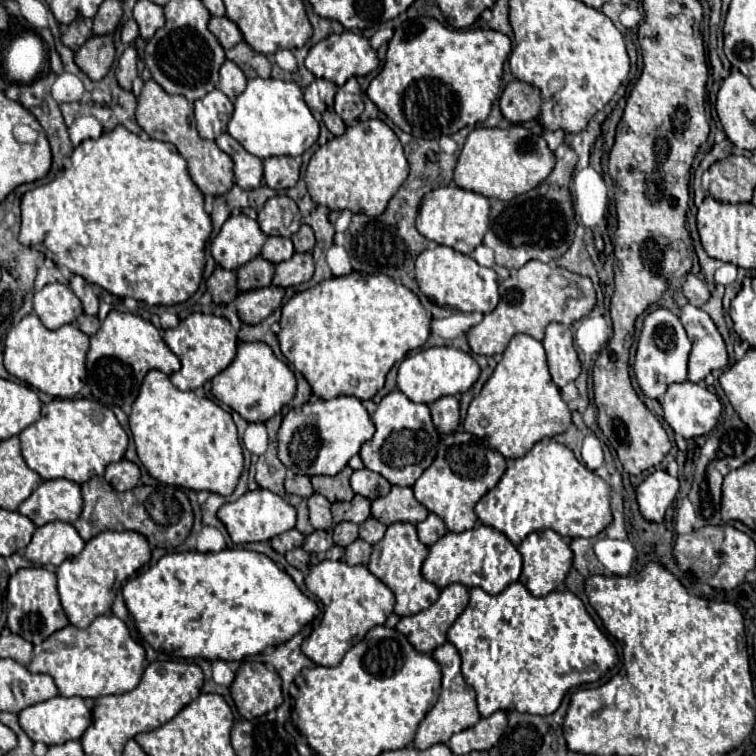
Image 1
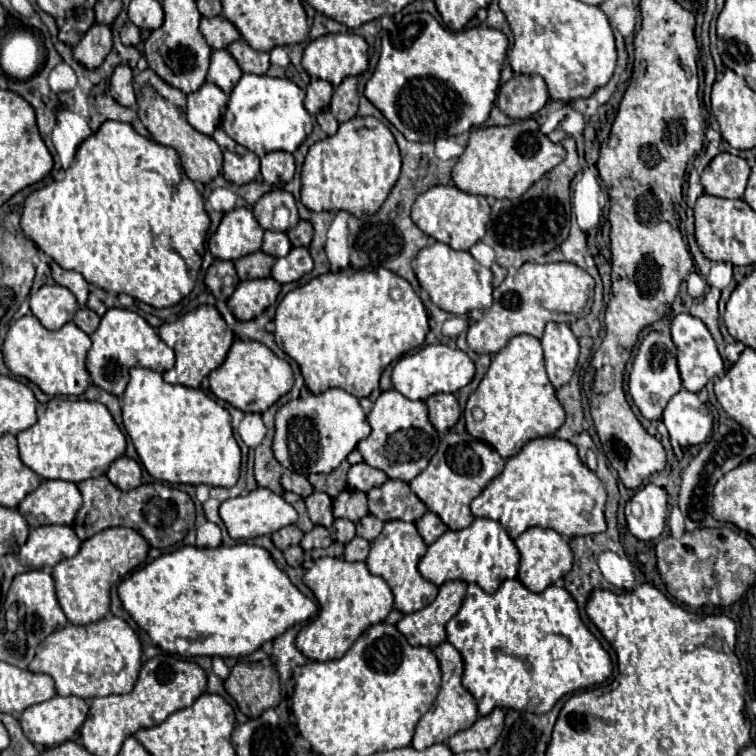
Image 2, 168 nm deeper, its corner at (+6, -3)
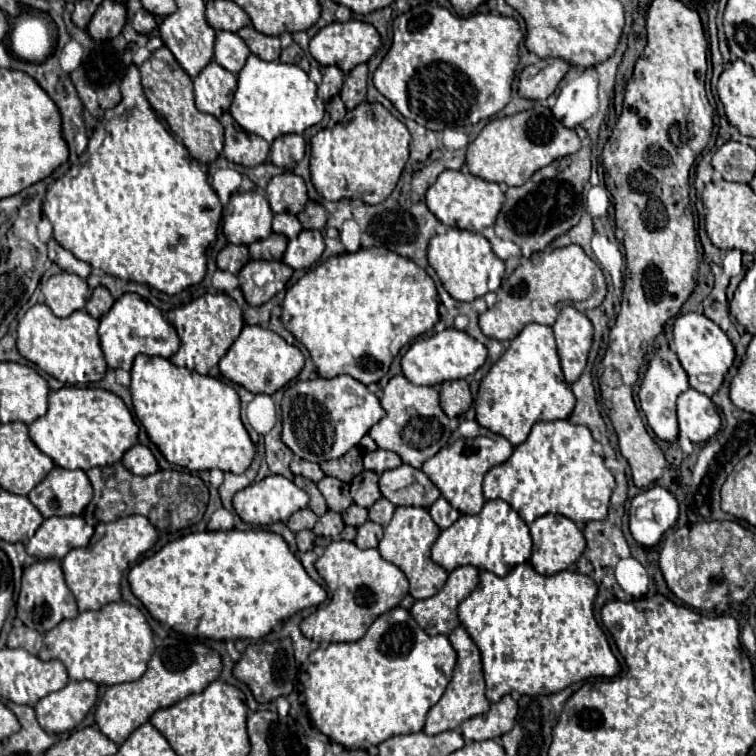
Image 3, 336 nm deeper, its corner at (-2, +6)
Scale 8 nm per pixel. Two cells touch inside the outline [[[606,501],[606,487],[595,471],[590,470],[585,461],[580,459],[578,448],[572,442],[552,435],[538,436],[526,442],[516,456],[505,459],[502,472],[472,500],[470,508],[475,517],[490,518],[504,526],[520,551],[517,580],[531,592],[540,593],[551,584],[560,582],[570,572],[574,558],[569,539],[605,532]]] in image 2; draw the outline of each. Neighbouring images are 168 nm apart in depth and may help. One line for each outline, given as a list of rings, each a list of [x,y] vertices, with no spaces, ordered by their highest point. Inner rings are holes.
[[[552,435],[526,442],[516,456],[505,459],[502,472],[472,500],[470,508],[475,517],[500,522],[512,540],[535,526],[552,528],[572,539],[605,532],[606,501],[606,487],[580,459],[578,448]]]
[[[539,526],[528,528],[515,538],[515,543],[520,551],[517,580],[520,580],[531,592],[540,593],[551,584],[560,582],[573,566],[574,558],[569,539],[552,528],[539,528]]]

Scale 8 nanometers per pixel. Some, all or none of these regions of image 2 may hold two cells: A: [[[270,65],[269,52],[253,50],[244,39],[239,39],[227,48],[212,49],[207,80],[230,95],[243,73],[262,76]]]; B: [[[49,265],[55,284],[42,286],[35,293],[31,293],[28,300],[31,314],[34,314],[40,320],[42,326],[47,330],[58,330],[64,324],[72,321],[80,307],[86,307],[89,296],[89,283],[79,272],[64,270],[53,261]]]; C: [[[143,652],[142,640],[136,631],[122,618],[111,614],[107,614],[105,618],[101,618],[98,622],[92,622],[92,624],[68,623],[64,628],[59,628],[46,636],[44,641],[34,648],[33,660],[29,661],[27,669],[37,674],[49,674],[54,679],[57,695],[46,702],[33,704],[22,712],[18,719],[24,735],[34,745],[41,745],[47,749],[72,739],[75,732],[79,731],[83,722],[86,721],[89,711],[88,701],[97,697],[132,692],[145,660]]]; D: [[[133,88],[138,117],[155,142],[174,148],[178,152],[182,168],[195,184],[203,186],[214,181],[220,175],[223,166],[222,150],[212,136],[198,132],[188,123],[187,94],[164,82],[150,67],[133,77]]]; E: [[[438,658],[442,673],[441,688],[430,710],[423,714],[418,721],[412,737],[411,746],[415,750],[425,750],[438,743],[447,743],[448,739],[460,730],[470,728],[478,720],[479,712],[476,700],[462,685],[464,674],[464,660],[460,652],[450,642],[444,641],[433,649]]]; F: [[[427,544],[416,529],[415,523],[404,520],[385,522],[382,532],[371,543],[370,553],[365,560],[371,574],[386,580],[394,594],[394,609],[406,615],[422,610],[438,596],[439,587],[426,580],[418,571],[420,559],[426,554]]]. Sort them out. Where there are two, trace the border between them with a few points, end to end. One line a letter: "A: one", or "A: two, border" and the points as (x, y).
A: two, border (224, 49), (233, 57), (242, 73)
B: two, border (55, 284), (63, 285), (81, 306)
C: two, border (57, 695), (78, 695), (88, 700)
D: one
E: one
F: one

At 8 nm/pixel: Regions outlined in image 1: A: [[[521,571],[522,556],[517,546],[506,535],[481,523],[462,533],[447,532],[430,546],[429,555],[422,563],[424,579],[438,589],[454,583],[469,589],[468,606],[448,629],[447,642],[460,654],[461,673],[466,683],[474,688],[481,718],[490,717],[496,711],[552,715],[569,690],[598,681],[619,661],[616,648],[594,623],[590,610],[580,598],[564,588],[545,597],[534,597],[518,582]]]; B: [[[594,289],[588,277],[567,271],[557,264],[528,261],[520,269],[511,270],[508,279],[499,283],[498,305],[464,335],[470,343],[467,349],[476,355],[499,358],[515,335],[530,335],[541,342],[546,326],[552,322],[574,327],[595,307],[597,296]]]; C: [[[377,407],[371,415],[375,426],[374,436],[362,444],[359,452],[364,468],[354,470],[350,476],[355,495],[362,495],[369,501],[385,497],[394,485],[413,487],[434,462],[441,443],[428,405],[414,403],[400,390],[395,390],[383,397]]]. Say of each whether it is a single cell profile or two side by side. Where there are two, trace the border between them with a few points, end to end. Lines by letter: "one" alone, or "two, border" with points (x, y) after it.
A: two, border (517, 582), (511, 582), (496, 594), (490, 594), (478, 586), (473, 586), (469, 589)
B: one
C: two, border (364, 468), (381, 474), (393, 485)

